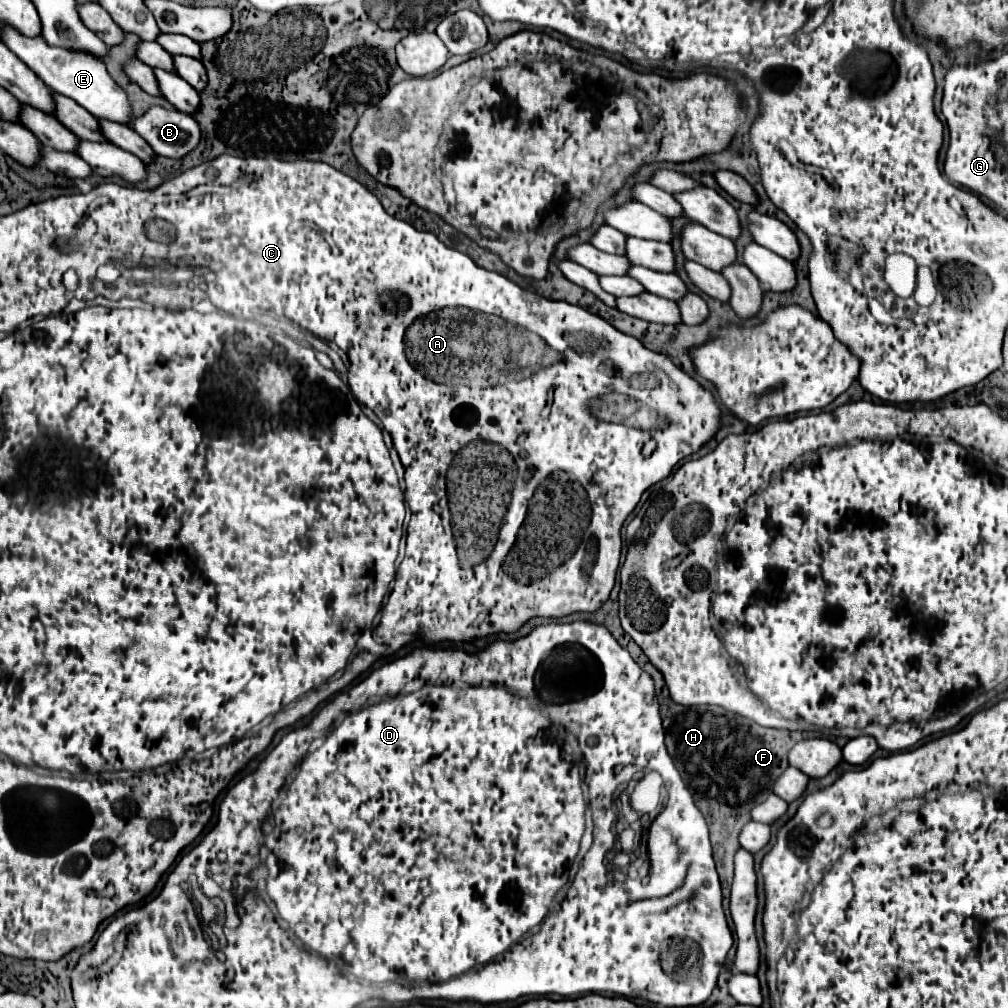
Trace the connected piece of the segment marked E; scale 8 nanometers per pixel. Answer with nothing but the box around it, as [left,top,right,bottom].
[1,24,133,126]

